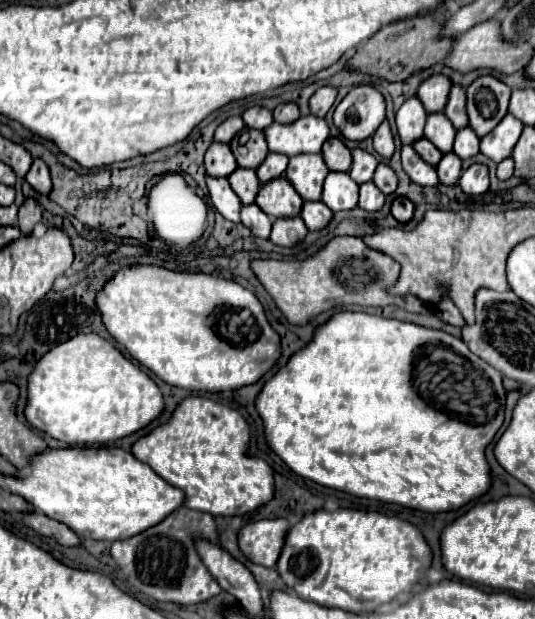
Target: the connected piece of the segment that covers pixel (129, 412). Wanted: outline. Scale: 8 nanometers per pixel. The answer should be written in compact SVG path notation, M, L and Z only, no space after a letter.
M98 334L74 336L54 346L28 380L28 422L72 446L110 444L146 428L162 410L164 396L156 382Z

